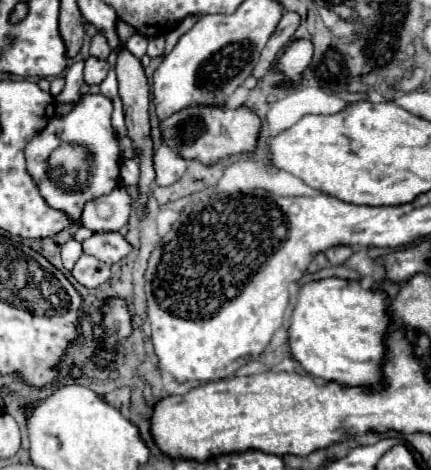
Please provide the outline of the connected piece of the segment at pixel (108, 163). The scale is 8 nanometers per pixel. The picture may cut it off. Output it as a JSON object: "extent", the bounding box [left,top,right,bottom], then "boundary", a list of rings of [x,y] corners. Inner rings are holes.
{"extent":[24,94,120,224],"boundary":[[[86,94],[80,98],[80,104],[66,116],[56,116],[48,122],[48,126],[38,132],[36,136],[32,136],[24,148],[26,154],[26,166],[28,166],[28,174],[32,176],[32,180],[36,182],[42,198],[48,202],[48,206],[62,210],[64,214],[70,216],[70,220],[74,224],[80,224],[80,212],[84,208],[84,204],[88,200],[96,200],[96,196],[104,196],[108,192],[112,192],[118,186],[118,176],[120,176],[120,148],[118,148],[118,138],[112,130],[110,124],[110,116],[112,116],[112,102],[102,96],[102,94]],[[62,142],[72,142],[72,144],[84,144],[90,148],[92,154],[92,166],[90,172],[86,176],[86,184],[82,190],[76,188],[76,192],[58,188],[46,174],[46,160],[52,154],[54,148],[58,148]]]}

